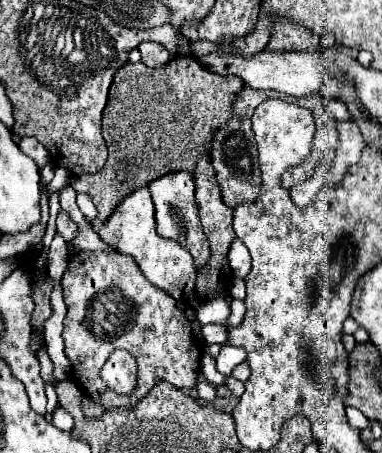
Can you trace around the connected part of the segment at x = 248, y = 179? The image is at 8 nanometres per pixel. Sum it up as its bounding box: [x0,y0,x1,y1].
[209,86,279,208]

